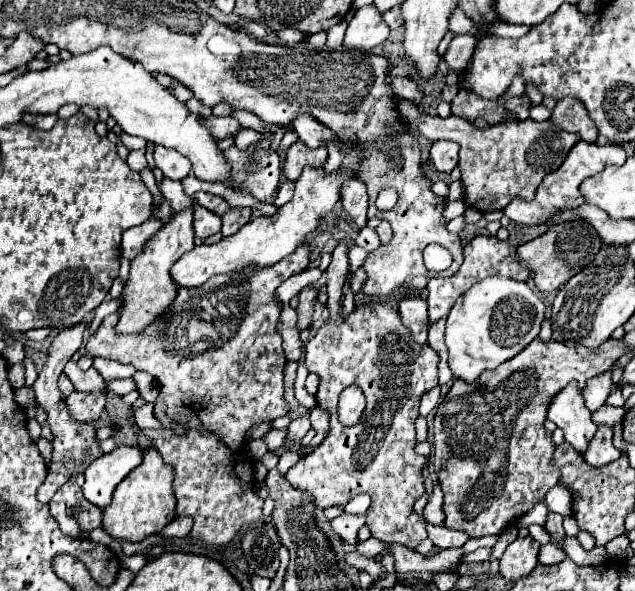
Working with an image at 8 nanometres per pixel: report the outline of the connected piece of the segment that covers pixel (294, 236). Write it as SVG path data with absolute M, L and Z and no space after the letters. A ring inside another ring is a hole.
M323 167L319 169L305 169L295 183L295 195L293 199L279 207L279 211L271 217L255 217L249 221L243 229L239 229L235 235L229 235L213 245L199 245L193 247L189 253L185 253L173 267L171 267L171 279L177 287L199 287L209 277L219 273L231 273L241 271L247 265L275 265L277 261L285 259L295 251L295 247L307 239L319 225L321 217L331 213L335 203L339 201L341 187L347 179L351 179L351 171L335 171L331 175L325 175Z

